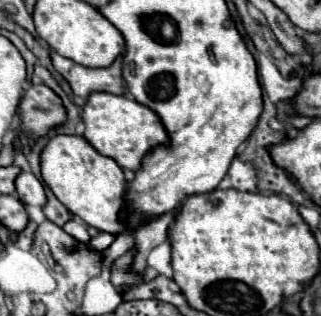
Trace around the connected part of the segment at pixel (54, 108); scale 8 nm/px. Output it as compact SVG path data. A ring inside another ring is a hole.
M44 84L30 86L22 104L20 104L20 128L28 138L44 136L50 128L66 120L66 110L62 100Z

